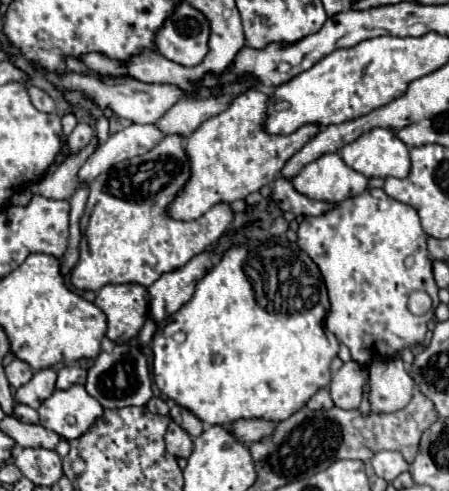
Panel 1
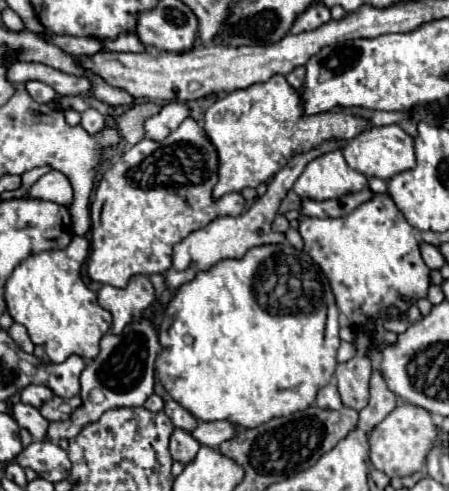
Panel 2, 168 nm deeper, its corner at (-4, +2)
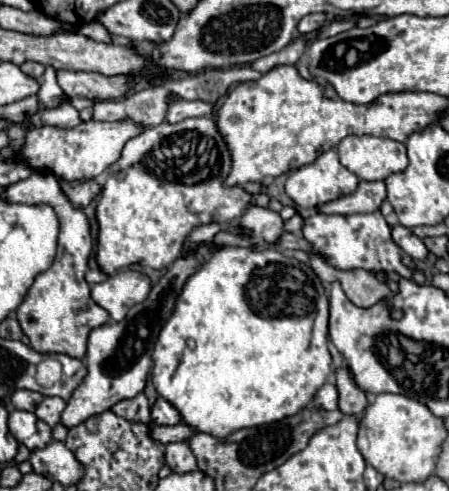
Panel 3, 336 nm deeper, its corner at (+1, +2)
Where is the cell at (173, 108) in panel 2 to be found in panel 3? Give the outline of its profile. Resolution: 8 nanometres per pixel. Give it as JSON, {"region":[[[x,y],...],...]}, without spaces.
{"region":[[[170,93],[170,101],[168,101],[168,111],[166,111],[166,123],[180,123],[188,117],[204,117],[212,113],[212,103],[204,103],[204,101],[184,101],[184,99],[176,99],[174,93]]]}

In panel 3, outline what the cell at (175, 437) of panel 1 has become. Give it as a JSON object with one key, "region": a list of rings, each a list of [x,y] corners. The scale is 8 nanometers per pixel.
{"region":[[[170,443],[166,445],[166,465],[174,473],[190,473],[196,469],[196,459],[188,443]]]}

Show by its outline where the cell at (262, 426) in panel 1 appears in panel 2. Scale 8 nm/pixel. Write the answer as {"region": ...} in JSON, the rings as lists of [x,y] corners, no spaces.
{"region":[[[211,421],[211,423],[199,423],[191,435],[201,443],[201,445],[207,445],[207,447],[217,447],[221,445],[223,441],[227,439],[233,439],[237,433],[237,429],[227,423],[227,421]]]}

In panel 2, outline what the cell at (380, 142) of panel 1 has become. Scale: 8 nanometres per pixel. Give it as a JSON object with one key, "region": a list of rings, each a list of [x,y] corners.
{"region":[[[399,125],[371,127],[371,129],[359,133],[355,139],[347,141],[347,145],[343,147],[343,157],[351,169],[363,173],[365,177],[379,177],[379,179],[387,181],[393,175],[415,167],[413,137],[407,135]]]}

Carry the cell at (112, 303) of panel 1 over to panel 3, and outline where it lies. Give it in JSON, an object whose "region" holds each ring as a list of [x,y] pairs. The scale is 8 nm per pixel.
{"region":[[[134,269],[110,275],[106,281],[92,285],[92,299],[104,307],[114,321],[122,321],[128,309],[142,303],[150,293],[150,279]]]}

